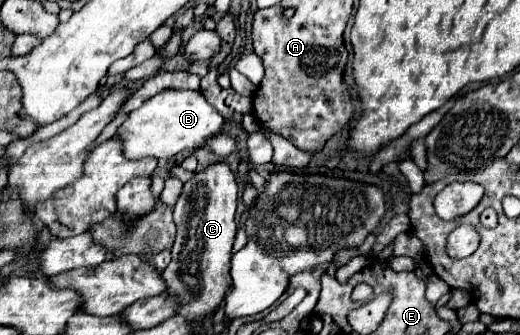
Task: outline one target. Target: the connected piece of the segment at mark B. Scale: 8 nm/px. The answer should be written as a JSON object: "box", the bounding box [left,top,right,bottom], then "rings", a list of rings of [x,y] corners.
{"box":[116,91,222,161],"rings":[[[164,91],[150,97],[140,109],[132,111],[118,127],[116,137],[122,139],[122,155],[130,161],[142,157],[172,159],[182,149],[198,149],[206,137],[222,131],[222,115],[204,99],[200,91]]]}

